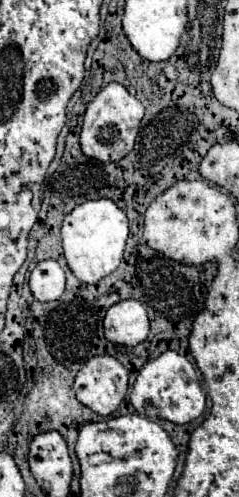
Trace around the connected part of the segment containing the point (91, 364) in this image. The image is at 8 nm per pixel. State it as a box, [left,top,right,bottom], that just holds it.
[75,356,129,416]

